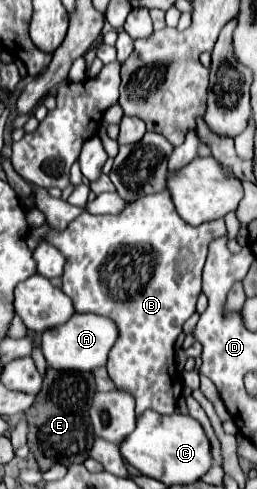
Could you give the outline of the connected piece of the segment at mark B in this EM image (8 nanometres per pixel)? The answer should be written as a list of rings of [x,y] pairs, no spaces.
[[[164,189],[128,203],[118,215],[82,213],[62,231],[52,229],[50,225],[42,225],[32,229],[28,235],[26,243],[30,249],[36,249],[38,241],[46,239],[66,257],[62,291],[72,299],[76,311],[104,315],[118,325],[120,337],[108,355],[106,369],[114,385],[136,399],[136,415],[142,415],[146,409],[170,415],[176,409],[176,401],[182,395],[182,381],[176,371],[174,341],[182,333],[184,321],[196,311],[196,299],[202,291],[202,267],[208,255],[208,245],[226,233],[224,219],[214,219],[198,227],[182,221],[174,209],[168,189]]]

